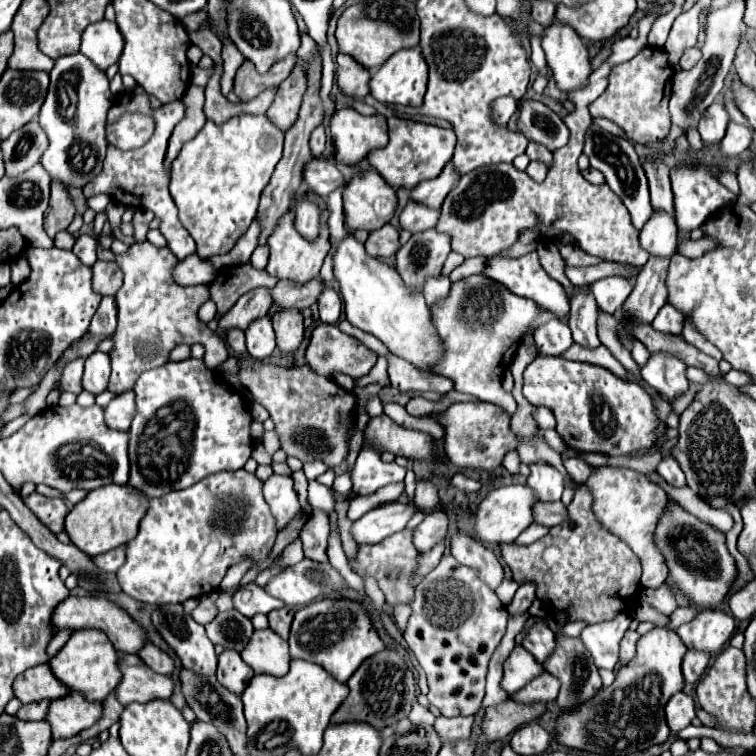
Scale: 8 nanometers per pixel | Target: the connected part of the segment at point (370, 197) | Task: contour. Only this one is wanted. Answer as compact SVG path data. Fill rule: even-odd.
M376 170L354 176L344 188L342 200L344 226L350 232L374 232L388 224L396 210L396 192Z

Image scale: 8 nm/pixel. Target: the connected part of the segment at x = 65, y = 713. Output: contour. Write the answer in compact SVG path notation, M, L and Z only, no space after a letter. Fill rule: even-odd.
M68 694L66 698L52 700L46 712L46 722L52 728L52 740L72 738L90 728L102 714L100 702L88 702L82 694Z

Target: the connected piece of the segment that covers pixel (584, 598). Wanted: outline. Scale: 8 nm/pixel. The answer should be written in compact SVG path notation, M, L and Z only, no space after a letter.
M578 484L574 492L574 500L568 506L568 516L562 524L550 528L550 532L530 546L520 544L504 544L500 546L504 562L510 566L514 580L534 580L538 584L536 596L550 608L550 610L566 610L570 620L584 620L588 624L596 624L602 620L614 618L620 610L628 608L628 602L636 598L638 580L642 574L642 566L638 556L614 534L608 534L596 516L592 514L592 494L588 494L588 486Z

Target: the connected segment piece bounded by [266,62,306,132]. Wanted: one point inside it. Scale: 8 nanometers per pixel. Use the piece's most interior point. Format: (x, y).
(284, 110)

